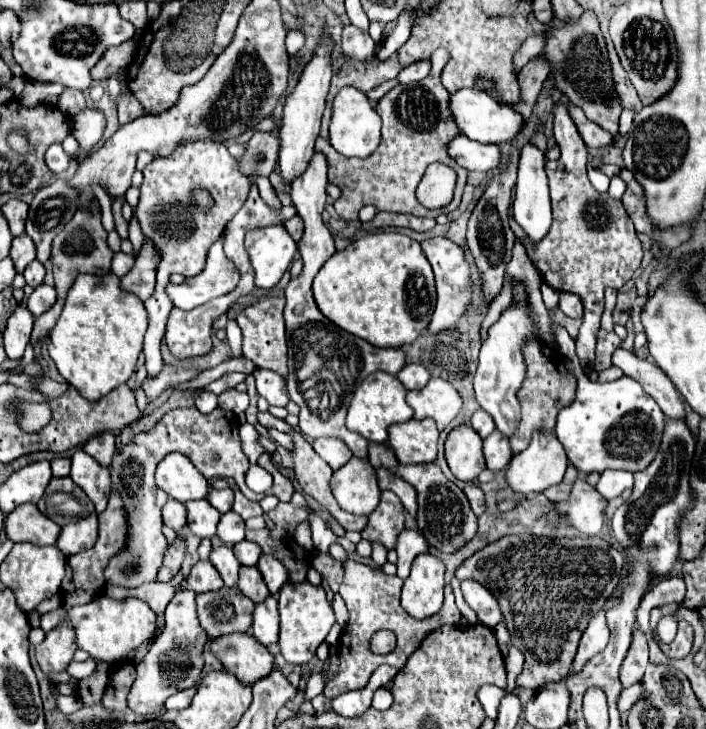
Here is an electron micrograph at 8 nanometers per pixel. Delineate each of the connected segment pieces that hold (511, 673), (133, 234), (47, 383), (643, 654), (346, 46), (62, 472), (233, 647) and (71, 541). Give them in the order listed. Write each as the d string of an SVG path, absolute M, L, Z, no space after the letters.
M511 646L508 654L504 658L507 671L507 691L512 691L516 688L516 679L522 671L525 661L523 653L516 647Z
M136 219L130 221L130 241L132 241L132 245L134 245L134 255L136 255L136 251L138 251L140 245L142 245L142 231L140 231L140 225L138 225Z
M40 379L38 381L38 389L46 395L46 397L58 397L60 393L64 393L68 389L66 383L54 383L52 379Z
M636 629L634 641L630 647L630 653L624 659L624 665L620 669L620 681L624 687L632 687L634 683L640 683L644 677L644 671L649 663L649 648L646 643L646 635Z
M346 25L342 31L342 53L346 59L354 61L374 61L376 43L368 33L362 33L354 25Z
M58 457L52 461L52 475L54 477L66 477L70 473L70 459Z
M230 633L210 641L210 653L242 683L254 683L274 669L272 653L250 633Z
M92 513L92 515L88 515L86 519L82 519L78 523L64 525L56 547L66 557L70 557L70 555L80 553L84 549L90 549L94 545L96 537L98 537L98 517L96 517L96 513Z

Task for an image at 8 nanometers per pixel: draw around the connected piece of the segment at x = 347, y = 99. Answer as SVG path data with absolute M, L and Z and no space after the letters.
M342 87L334 99L332 123L330 123L330 145L344 157L368 157L380 145L380 117L370 105L366 93L356 87Z

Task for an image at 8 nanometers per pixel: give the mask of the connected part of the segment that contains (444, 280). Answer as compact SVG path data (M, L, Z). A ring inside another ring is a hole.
M430 237L430 239L424 239L420 245L422 245L422 251L424 251L426 259L430 261L430 265L434 269L436 291L438 291L436 309L434 309L434 315L432 315L432 321L426 329L426 333L428 335L438 335L438 333L446 333L446 331L454 329L458 325L458 321L464 319L468 315L468 309L472 307L470 265L464 259L464 249L460 245L456 245L454 241L450 241L448 237Z

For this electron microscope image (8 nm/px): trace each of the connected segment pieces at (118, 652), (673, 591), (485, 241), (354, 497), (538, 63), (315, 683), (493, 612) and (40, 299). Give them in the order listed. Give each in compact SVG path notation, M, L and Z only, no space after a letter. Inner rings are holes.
M102 595L102 597L98 597L86 605L78 605L72 609L58 607L58 609L42 615L40 627L48 633L64 621L74 625L78 649L86 651L92 659L106 661L106 663L124 661L130 651L138 649L142 643L146 643L150 637L154 637L154 631L156 631L154 611L144 601L134 599L134 597L118 601L118 599L110 599L110 597Z
M666 577L658 583L654 583L642 597L640 607L638 607L638 625L644 629L648 621L648 613L654 605L664 605L664 603L682 603L686 593L686 585L682 577Z
M514 149L514 159L508 165L508 169L504 169L496 179L492 179L488 183L488 189L484 191L482 199L478 201L478 205L472 211L472 217L468 221L468 237L466 239L468 239L468 247L474 255L474 261L476 261L478 269L482 271L484 293L486 293L488 301L492 301L500 293L504 275L506 275L506 265L512 255L514 233L508 223L508 205L510 205L510 191L514 189L514 183L516 183L516 165L518 165L518 149Z
M350 459L350 463L334 471L330 487L340 507L354 515L370 515L380 503L382 491L378 487L376 469L370 467L368 459Z
M534 57L528 61L528 65L520 71L520 89L522 89L522 97L520 103L516 103L514 107L520 109L522 115L530 117L532 107L536 103L536 97L544 85L544 81L548 79L550 73L550 65L542 59L542 57Z
M328 661L324 663L324 667L322 667L320 673L316 673L316 675L312 675L312 677L308 679L308 685L306 685L306 691L304 691L304 695L306 695L308 701L322 693L322 689L324 689L324 671L326 671L326 669L328 669Z
M474 579L462 581L462 593L466 603L478 613L478 621L486 627L494 627L502 621L502 611L496 597Z
M38 285L34 289L34 293L28 297L28 311L34 315L34 317L40 317L42 313L46 313L56 301L56 291L54 287L48 287L48 285Z

